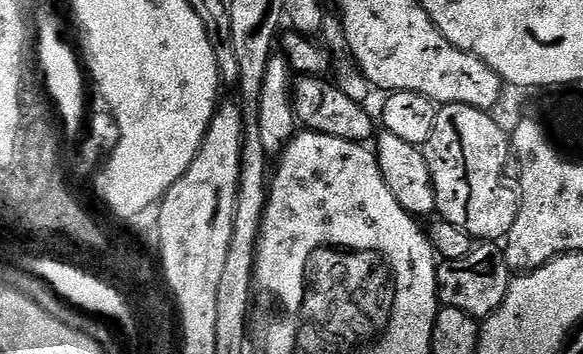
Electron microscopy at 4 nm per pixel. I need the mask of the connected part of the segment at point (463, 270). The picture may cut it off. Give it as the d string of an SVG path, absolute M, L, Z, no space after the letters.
M478 244L468 252L468 256L460 256L460 260L443 261L438 268L438 301L442 306L460 308L460 312L468 312L476 320L485 320L495 314L504 300L512 281L510 265L506 263L503 247L498 244Z

